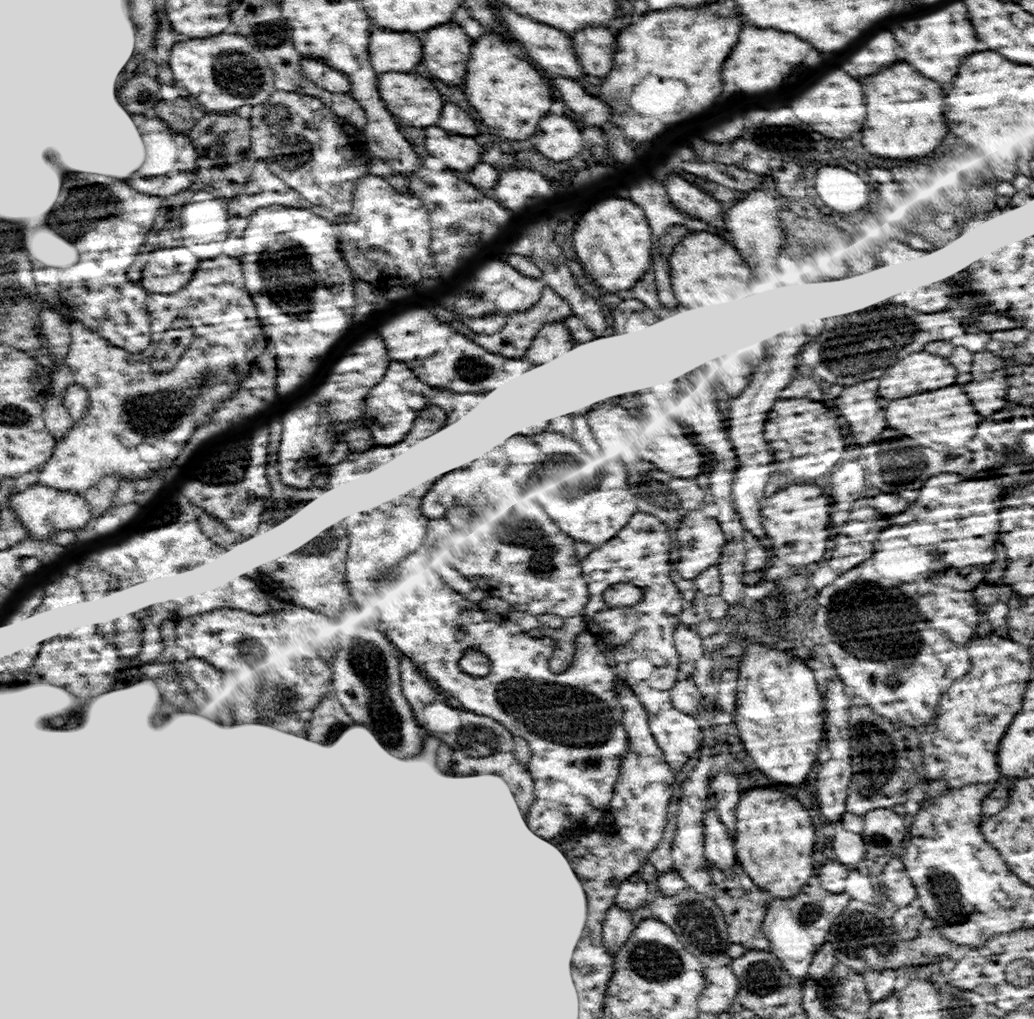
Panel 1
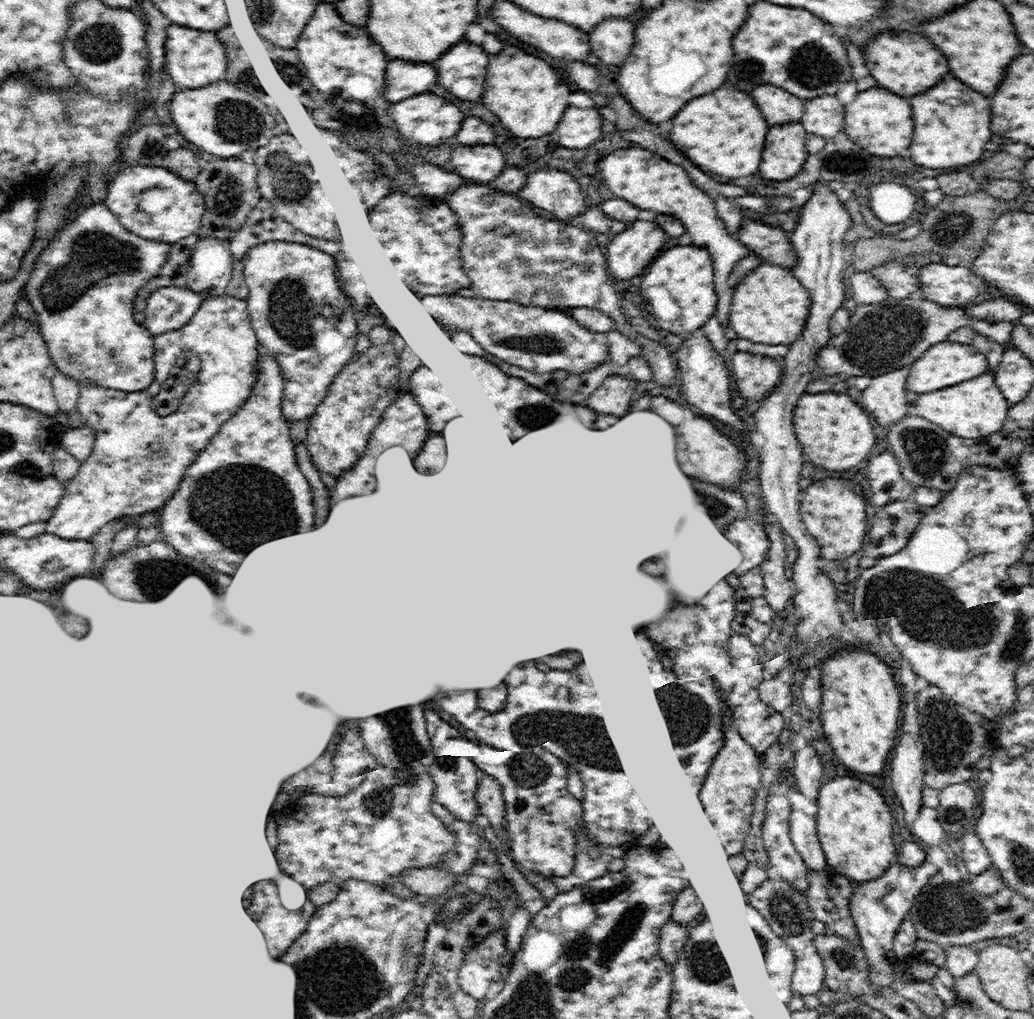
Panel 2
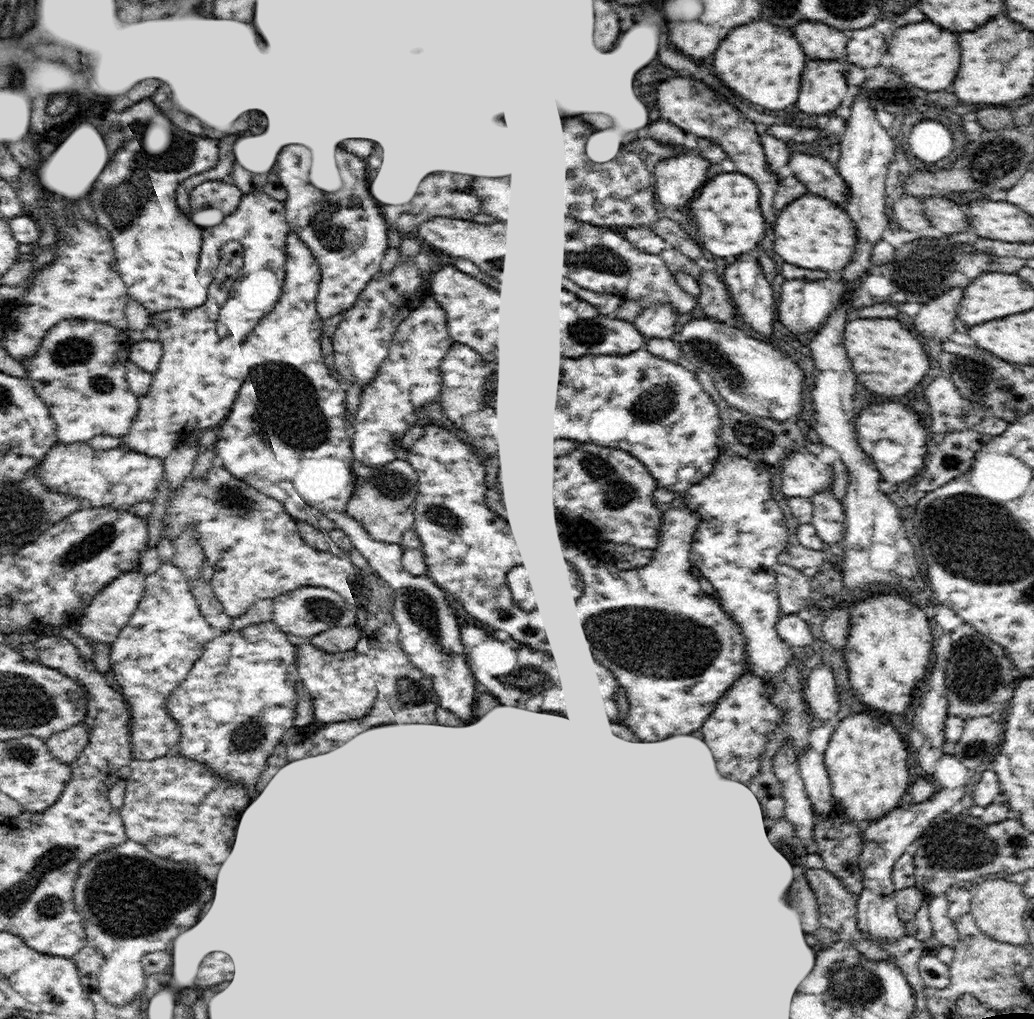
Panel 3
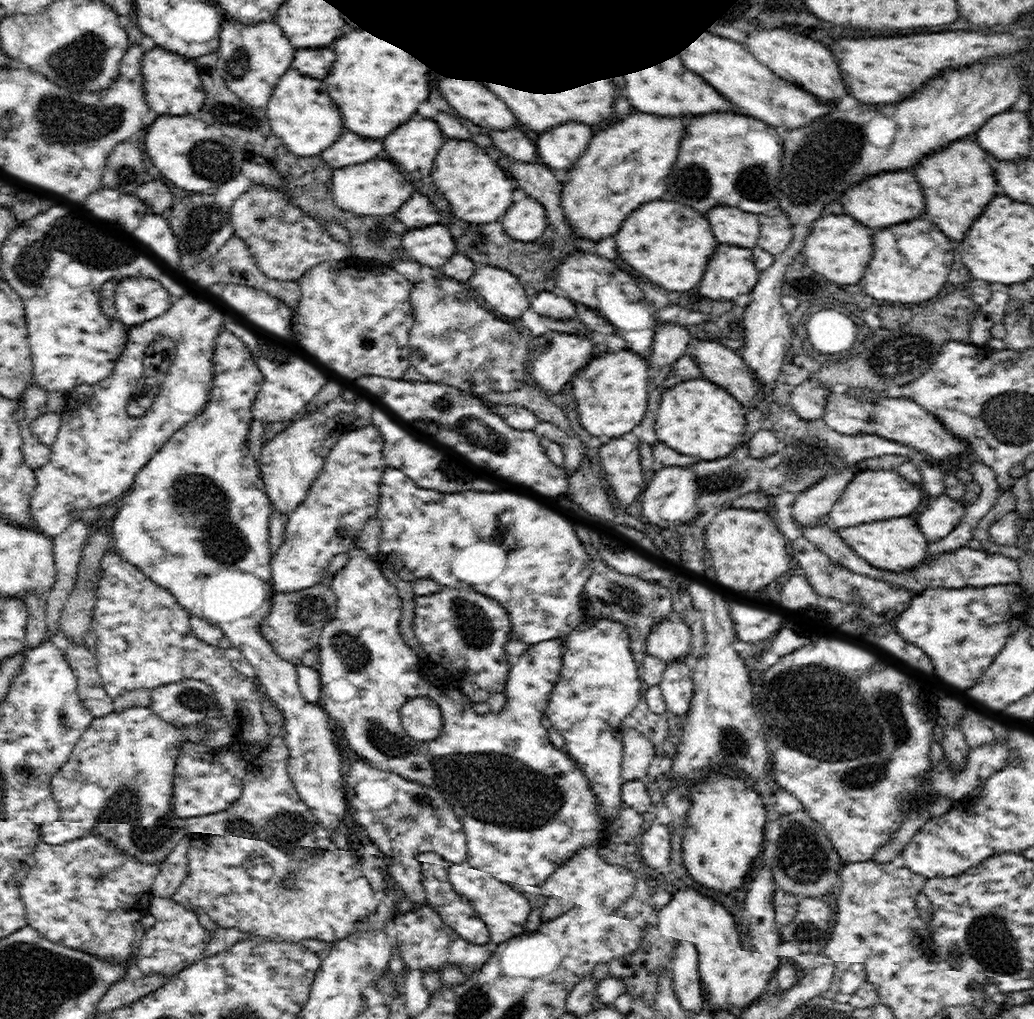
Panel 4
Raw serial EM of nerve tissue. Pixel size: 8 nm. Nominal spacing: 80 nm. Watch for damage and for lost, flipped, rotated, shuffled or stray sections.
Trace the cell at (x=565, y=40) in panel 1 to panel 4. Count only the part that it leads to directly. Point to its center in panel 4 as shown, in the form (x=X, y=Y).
(x=461, y=88)

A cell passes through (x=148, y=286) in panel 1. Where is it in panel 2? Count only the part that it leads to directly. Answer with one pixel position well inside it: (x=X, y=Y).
(x=167, y=310)

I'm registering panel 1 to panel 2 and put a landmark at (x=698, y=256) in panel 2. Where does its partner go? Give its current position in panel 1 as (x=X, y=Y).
(x=631, y=214)

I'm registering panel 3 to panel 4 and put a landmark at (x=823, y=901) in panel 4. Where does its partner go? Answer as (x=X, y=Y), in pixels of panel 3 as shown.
(x=993, y=719)

